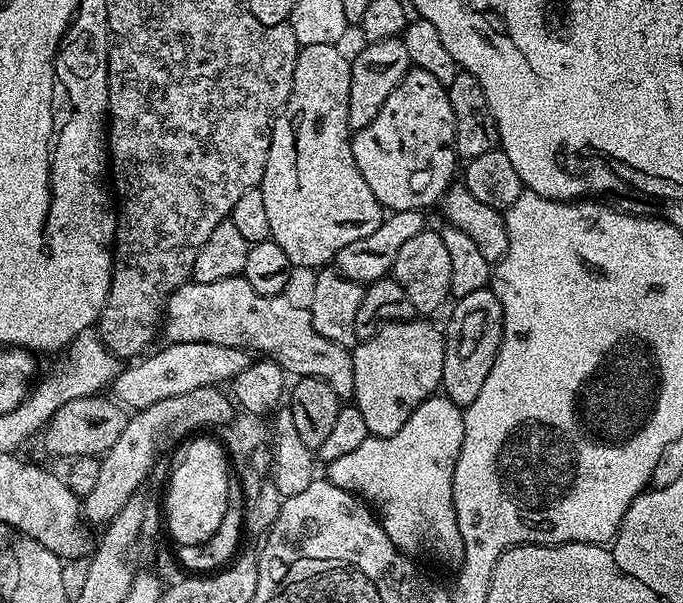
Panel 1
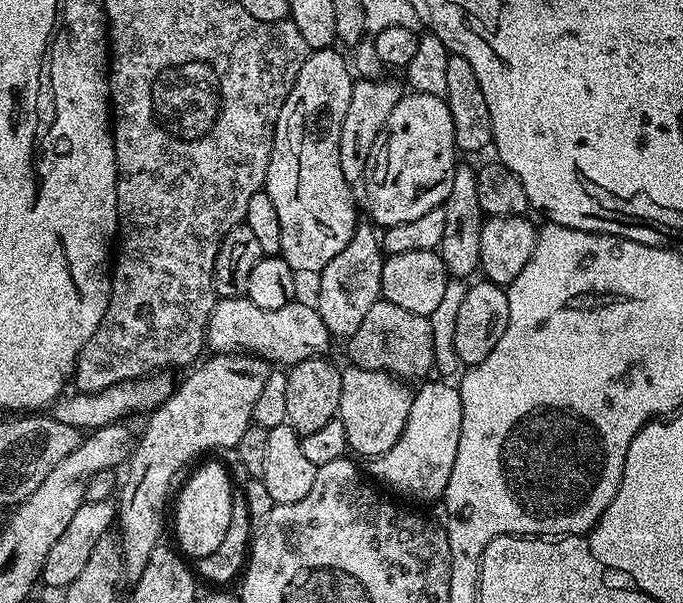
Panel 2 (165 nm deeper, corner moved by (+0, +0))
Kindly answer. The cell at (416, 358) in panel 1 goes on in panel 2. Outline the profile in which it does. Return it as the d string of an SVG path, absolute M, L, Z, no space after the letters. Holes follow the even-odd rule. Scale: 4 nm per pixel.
M355 366L345 367L341 371L342 398L338 418L346 426L346 442L357 457L371 458L386 454L406 426L410 414L413 389L405 381L390 375L389 372L375 372ZM409 388L409 389L408 389ZM360 455L360 456L359 456Z

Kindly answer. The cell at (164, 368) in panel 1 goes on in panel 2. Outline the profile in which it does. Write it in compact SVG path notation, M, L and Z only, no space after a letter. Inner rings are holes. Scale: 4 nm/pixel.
M166 372L152 373L150 376L140 377L137 380L125 380L116 383L114 386L107 387L98 393L73 392L60 397L56 403L51 405L50 415L63 425L74 426L79 431L95 431L98 428L105 428L106 425L119 423L128 414L153 411L164 404L166 398L172 396L175 388L174 380Z

